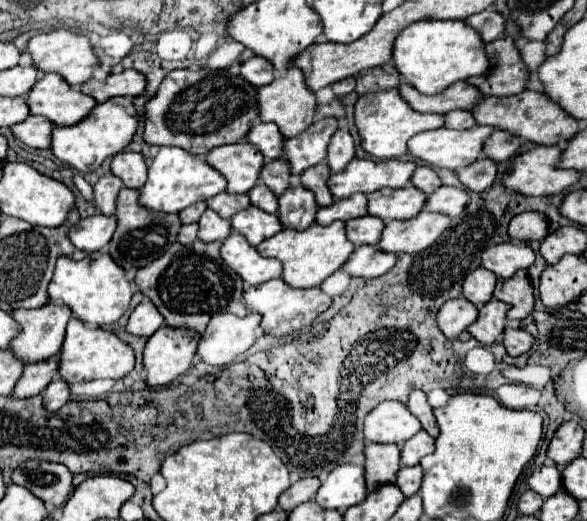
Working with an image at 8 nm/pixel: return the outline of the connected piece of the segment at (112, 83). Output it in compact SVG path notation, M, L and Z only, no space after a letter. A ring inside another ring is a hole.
M137 70L113 72L103 82L97 82L97 80L85 82L85 86L81 86L79 90L95 98L97 102L105 102L107 98L113 98L113 96L135 98L135 96L141 96L145 90L145 76Z

